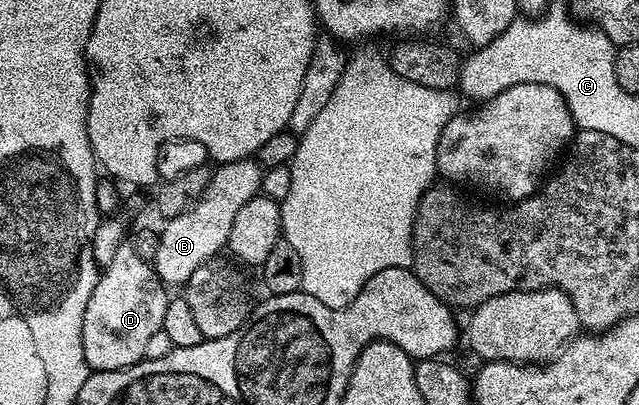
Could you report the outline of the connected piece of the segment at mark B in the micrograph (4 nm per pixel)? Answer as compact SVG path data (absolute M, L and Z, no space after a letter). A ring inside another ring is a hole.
M255 160L226 161L212 169L212 178L206 191L192 208L182 215L171 218L164 230L159 230L157 253L154 260L156 276L165 286L188 284L190 275L202 267L202 263L213 260L225 252L230 239L230 227L234 215L262 189L262 169ZM221 252L221 253L220 253Z

